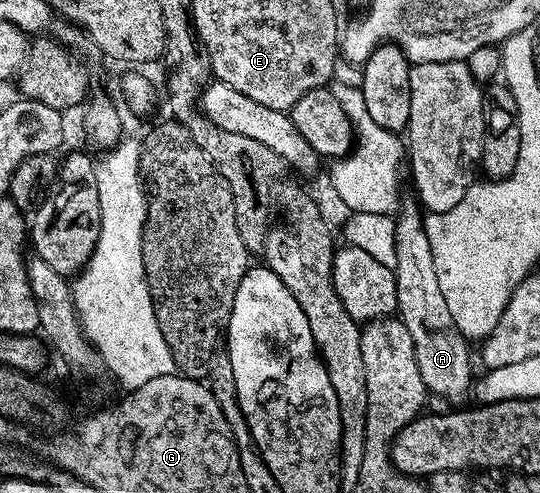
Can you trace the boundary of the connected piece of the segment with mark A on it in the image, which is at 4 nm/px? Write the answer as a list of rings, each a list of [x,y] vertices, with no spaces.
[[[413,197],[410,198],[401,199],[394,218],[396,260],[392,269],[398,301],[396,314],[412,335],[417,367],[427,391],[457,402],[471,393],[474,383],[469,343],[456,328],[452,312],[448,312],[448,303],[444,301],[444,292],[440,292],[440,280],[436,280],[436,268],[432,264],[432,244],[428,244],[424,211]]]

